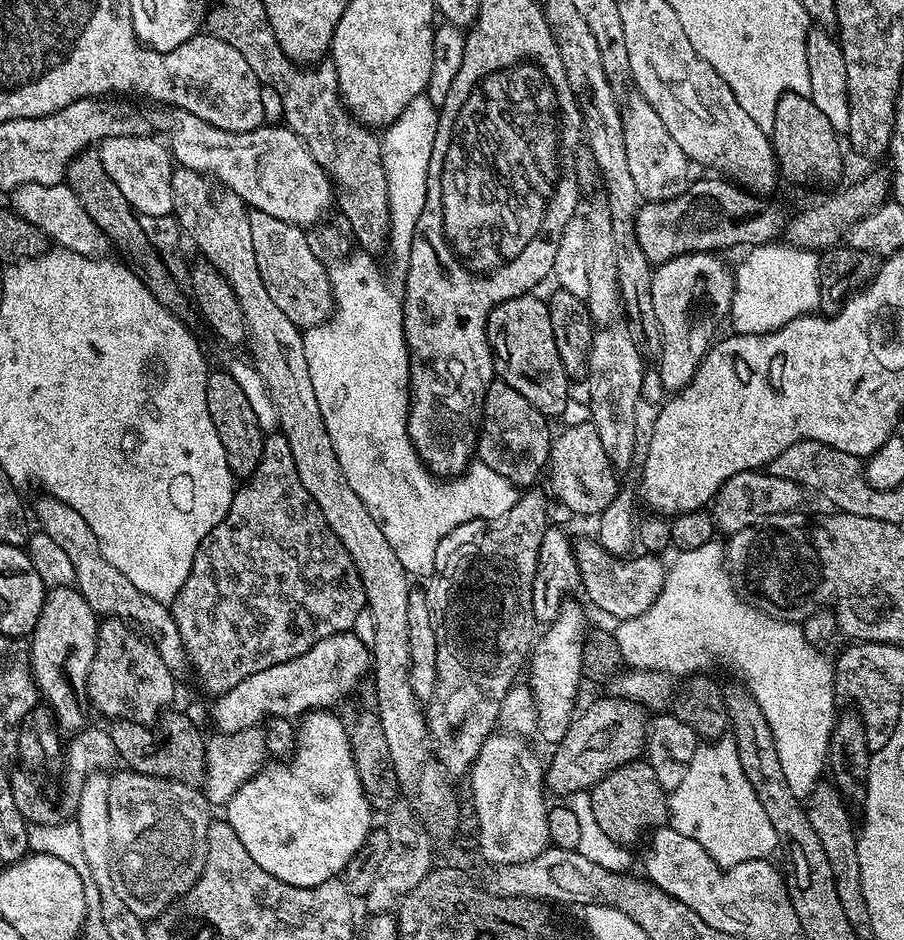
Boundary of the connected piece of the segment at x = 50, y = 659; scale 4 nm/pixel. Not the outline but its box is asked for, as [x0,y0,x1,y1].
[30,587,98,729]

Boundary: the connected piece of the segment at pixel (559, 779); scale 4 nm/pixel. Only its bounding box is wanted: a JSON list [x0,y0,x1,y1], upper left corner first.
[546,699,650,798]

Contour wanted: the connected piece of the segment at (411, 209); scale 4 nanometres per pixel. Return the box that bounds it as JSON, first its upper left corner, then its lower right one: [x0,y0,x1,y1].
[380,94,440,258]

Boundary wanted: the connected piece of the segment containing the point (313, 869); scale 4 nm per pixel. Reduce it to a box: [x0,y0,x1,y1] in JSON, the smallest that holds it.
[226,710,374,886]

